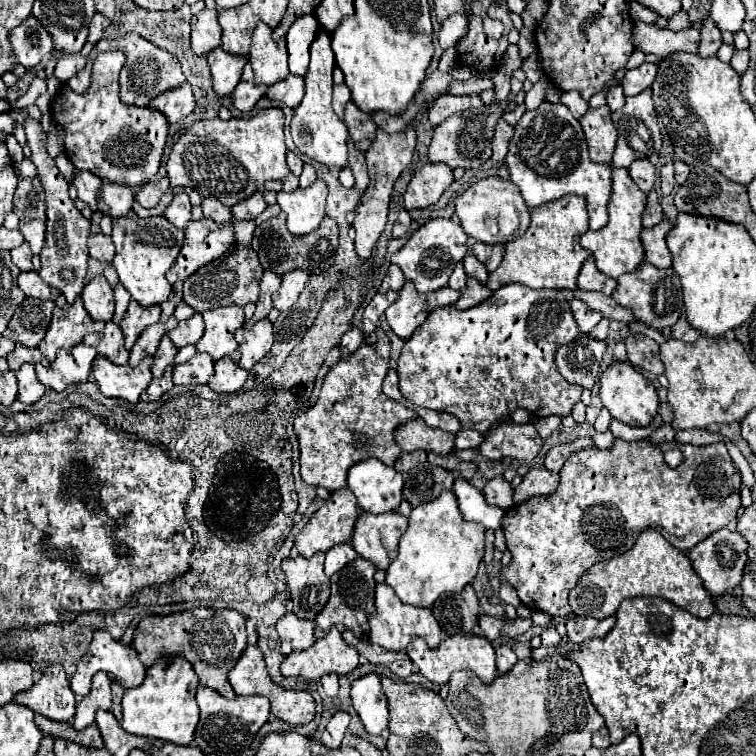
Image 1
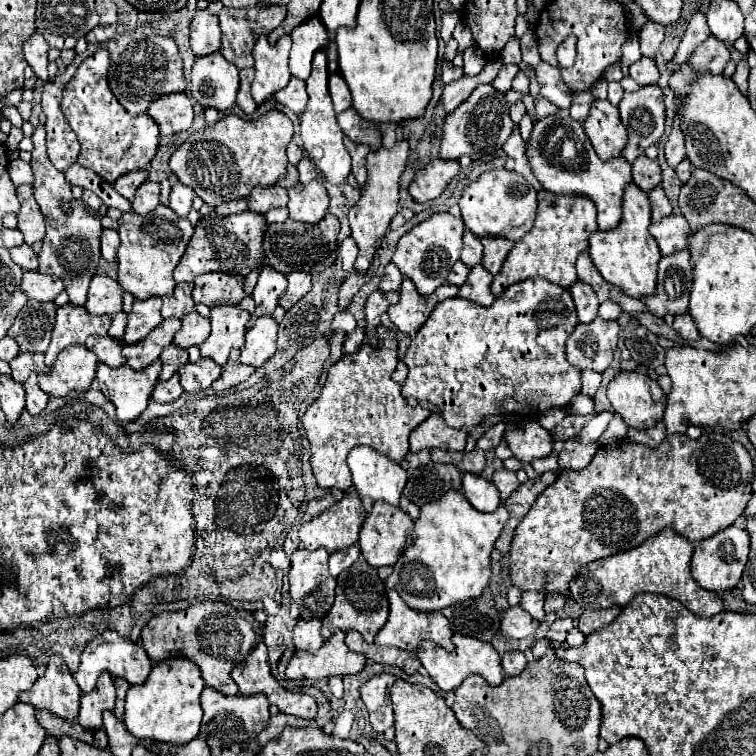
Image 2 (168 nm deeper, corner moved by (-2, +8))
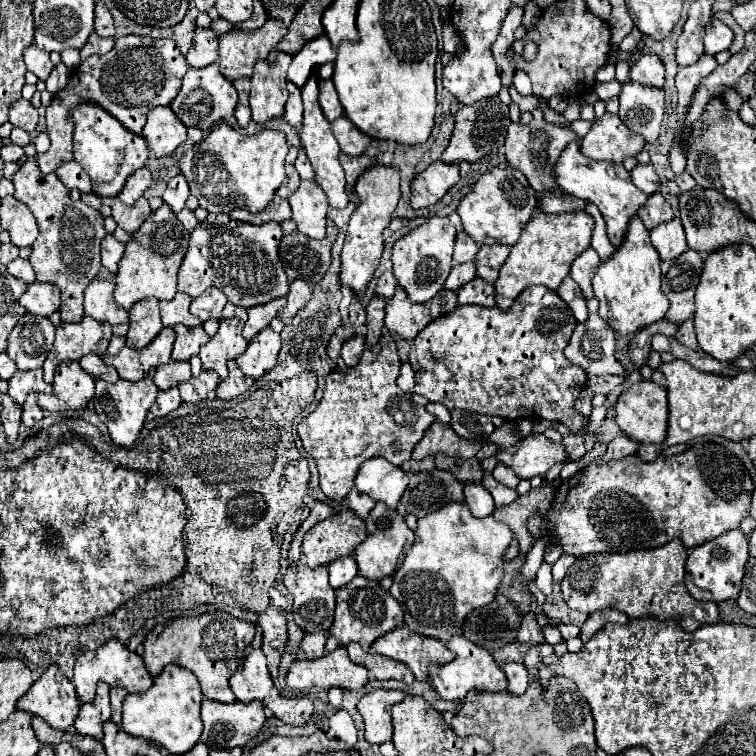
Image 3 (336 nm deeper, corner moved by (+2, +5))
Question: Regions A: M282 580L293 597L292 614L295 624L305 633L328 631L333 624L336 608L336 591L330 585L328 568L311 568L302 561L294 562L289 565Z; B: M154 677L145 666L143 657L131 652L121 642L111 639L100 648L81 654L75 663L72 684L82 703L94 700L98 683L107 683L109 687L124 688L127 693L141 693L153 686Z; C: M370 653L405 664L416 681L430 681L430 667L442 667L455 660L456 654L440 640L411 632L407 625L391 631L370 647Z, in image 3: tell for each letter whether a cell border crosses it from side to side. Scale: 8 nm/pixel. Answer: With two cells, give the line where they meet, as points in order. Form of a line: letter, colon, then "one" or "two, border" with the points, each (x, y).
A: one
B: one
C: one

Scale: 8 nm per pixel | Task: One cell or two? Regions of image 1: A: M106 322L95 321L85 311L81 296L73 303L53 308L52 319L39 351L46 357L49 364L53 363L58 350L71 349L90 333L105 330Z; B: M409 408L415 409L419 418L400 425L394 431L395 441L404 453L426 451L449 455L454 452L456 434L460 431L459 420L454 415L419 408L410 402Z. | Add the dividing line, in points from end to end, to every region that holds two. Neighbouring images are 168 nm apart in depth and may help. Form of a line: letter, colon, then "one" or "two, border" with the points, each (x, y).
A: one
B: two, border (419, 418), (422, 418), (430, 426), (456, 433)

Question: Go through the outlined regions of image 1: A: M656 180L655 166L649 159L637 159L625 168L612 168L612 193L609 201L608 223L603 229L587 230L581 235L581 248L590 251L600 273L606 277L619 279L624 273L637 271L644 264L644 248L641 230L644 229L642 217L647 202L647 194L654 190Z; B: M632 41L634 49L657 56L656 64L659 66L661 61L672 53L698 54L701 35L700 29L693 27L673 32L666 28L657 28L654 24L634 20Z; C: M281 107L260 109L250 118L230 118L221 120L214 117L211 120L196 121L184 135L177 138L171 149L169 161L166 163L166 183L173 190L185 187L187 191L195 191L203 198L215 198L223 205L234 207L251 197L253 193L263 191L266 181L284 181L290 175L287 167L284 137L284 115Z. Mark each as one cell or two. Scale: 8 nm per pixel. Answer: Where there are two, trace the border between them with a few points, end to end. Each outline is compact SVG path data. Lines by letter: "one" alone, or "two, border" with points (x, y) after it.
A: two, border (628, 169), (630, 178), (646, 194)
B: one
C: one

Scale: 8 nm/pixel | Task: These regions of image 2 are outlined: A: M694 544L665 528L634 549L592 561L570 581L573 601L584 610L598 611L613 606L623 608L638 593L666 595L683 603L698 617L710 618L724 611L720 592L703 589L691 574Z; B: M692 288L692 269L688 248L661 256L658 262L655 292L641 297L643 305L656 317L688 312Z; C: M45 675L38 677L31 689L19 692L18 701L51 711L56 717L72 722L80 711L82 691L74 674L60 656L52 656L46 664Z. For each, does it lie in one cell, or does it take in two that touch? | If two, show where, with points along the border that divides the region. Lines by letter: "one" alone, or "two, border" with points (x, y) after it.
A: one
B: one
C: one

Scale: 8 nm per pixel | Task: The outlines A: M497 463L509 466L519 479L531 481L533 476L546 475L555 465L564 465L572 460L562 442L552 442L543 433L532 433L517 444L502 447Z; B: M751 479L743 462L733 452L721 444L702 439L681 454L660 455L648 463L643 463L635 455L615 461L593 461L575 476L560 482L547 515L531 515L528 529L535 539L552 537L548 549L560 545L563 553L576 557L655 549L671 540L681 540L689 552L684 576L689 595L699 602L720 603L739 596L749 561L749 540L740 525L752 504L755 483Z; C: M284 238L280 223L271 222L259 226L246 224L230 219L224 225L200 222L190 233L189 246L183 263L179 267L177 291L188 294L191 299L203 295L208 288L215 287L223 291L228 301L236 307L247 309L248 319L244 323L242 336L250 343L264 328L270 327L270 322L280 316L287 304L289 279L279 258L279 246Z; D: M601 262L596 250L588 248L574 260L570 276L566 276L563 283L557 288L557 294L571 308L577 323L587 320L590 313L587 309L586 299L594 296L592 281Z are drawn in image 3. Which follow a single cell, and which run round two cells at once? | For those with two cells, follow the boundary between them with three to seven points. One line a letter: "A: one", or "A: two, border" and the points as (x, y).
A: one
B: two, border (739, 529), (727, 530), (705, 543), (696, 545), (689, 552)
C: two, border (285, 297), (275, 298), (269, 302), (260, 303), (247, 309)
D: two, border (570, 274), (570, 277), (580, 287), (585, 299)

